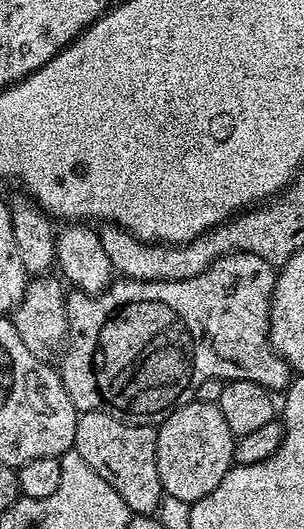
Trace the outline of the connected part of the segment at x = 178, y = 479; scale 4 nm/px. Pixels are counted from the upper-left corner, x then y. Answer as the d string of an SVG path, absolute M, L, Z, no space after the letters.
M197 399L190 401L184 407L172 411L168 419L157 426L157 430L156 467L163 494L193 503L216 491L220 479L228 475L234 464L236 440L218 404Z

